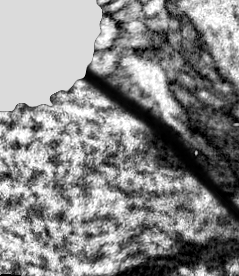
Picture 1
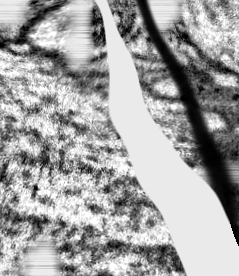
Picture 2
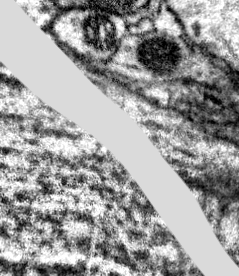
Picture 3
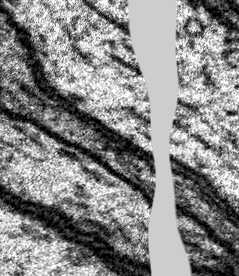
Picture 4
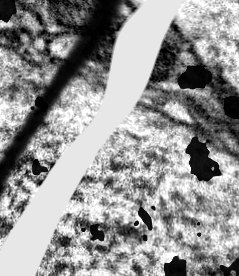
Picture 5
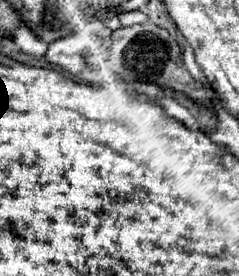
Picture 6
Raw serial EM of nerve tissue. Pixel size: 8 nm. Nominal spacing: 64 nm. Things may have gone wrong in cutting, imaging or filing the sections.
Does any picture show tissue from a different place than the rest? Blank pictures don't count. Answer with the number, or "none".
4

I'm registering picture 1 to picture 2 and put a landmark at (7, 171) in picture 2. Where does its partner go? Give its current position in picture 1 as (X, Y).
(3, 148)

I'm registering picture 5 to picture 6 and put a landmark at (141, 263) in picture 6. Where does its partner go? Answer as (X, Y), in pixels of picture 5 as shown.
(137, 260)

